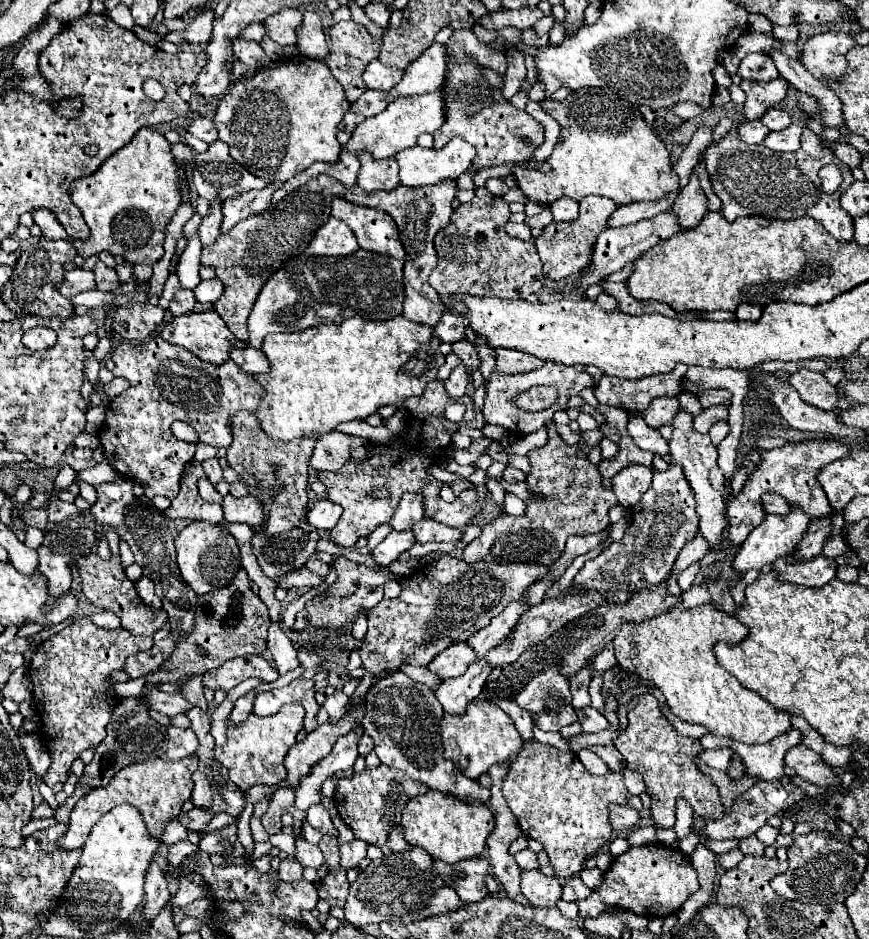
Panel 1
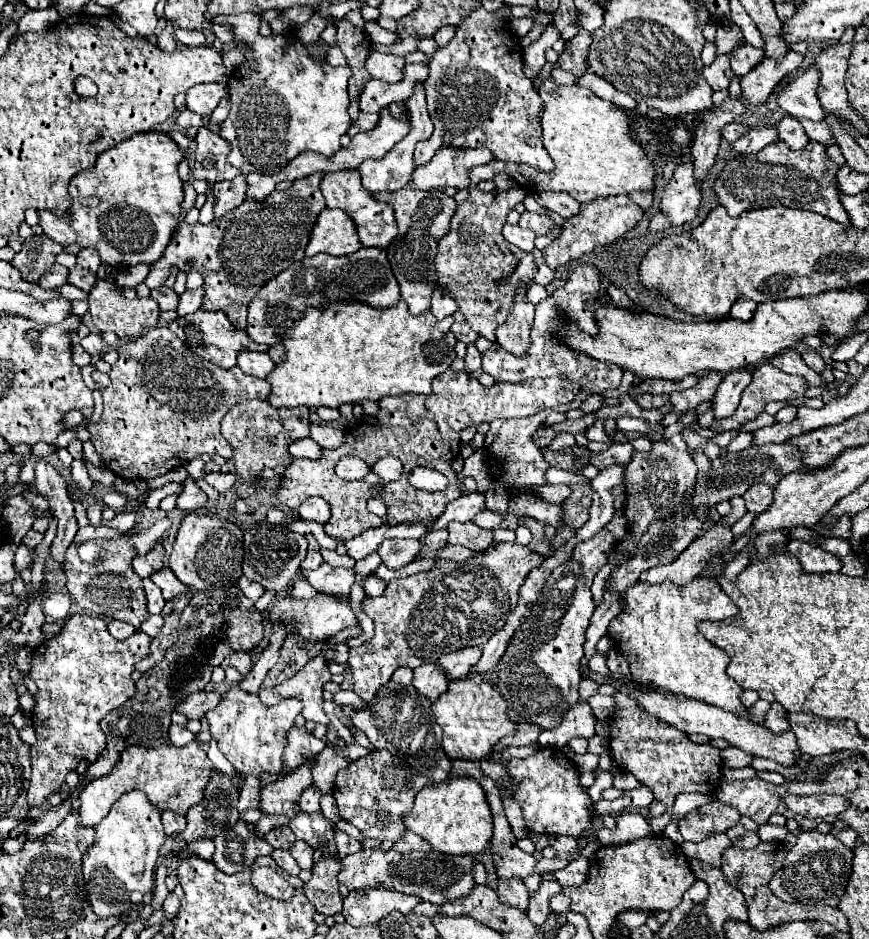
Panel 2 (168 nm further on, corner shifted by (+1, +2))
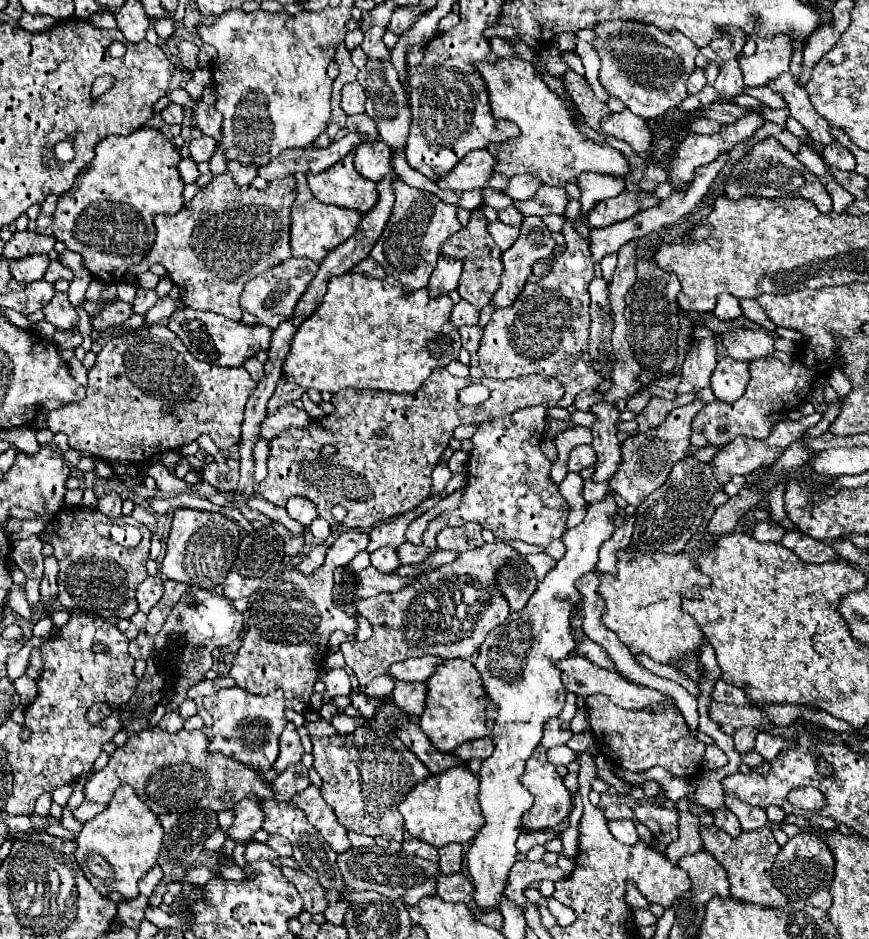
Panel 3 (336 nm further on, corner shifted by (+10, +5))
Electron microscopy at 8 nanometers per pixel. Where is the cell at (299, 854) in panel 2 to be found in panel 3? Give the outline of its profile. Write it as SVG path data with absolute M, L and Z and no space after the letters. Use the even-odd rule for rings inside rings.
M270 835L266 841L268 847L272 847L280 857L290 857L292 855L292 847L288 843L288 839L284 839L282 835Z

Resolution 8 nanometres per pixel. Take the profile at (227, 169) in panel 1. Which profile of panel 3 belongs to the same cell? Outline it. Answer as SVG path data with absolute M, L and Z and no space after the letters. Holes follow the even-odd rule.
M202 135L198 139L192 139L188 141L188 149L190 149L190 155L196 163L202 163L202 161L210 161L210 157L214 155L216 151L216 141L208 135Z

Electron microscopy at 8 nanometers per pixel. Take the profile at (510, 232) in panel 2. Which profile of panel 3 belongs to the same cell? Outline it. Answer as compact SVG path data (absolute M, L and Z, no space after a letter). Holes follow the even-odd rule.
M496 221L496 223L490 223L490 225L488 225L488 233L490 233L492 239L496 241L498 249L500 249L500 251L506 251L506 249L512 247L512 243L516 241L516 235L520 235L520 229Z

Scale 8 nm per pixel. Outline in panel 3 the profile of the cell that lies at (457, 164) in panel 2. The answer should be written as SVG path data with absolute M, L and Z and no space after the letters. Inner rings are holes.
M486 149L470 151L444 179L438 181L442 189L468 191L468 189L486 189L490 175L494 173L496 157Z

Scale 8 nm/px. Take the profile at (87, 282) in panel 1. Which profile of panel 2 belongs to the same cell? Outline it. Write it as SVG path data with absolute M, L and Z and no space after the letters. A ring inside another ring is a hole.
M55 264L51 268L51 272L45 272L41 278L39 278L39 286L41 288L61 288L67 284L67 276L69 276L69 270L61 264Z

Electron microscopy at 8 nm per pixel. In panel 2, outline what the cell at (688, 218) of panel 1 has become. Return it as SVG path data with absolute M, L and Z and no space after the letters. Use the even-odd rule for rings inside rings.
M729 98L723 106L715 108L711 114L703 116L703 122L697 130L695 142L691 146L691 156L693 156L693 166L695 166L695 180L697 186L703 186L703 180L707 180L709 170L715 162L717 150L719 150L719 142L721 142L721 128L729 122L733 122L735 118L739 118L739 114L743 114L743 104L741 100Z

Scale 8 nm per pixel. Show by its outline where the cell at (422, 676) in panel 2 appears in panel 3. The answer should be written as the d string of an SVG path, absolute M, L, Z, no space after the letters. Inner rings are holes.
M396 683L392 691L392 699L396 707L408 713L410 717L420 717L424 711L426 687L424 683L408 683L408 687L400 687L400 683Z

